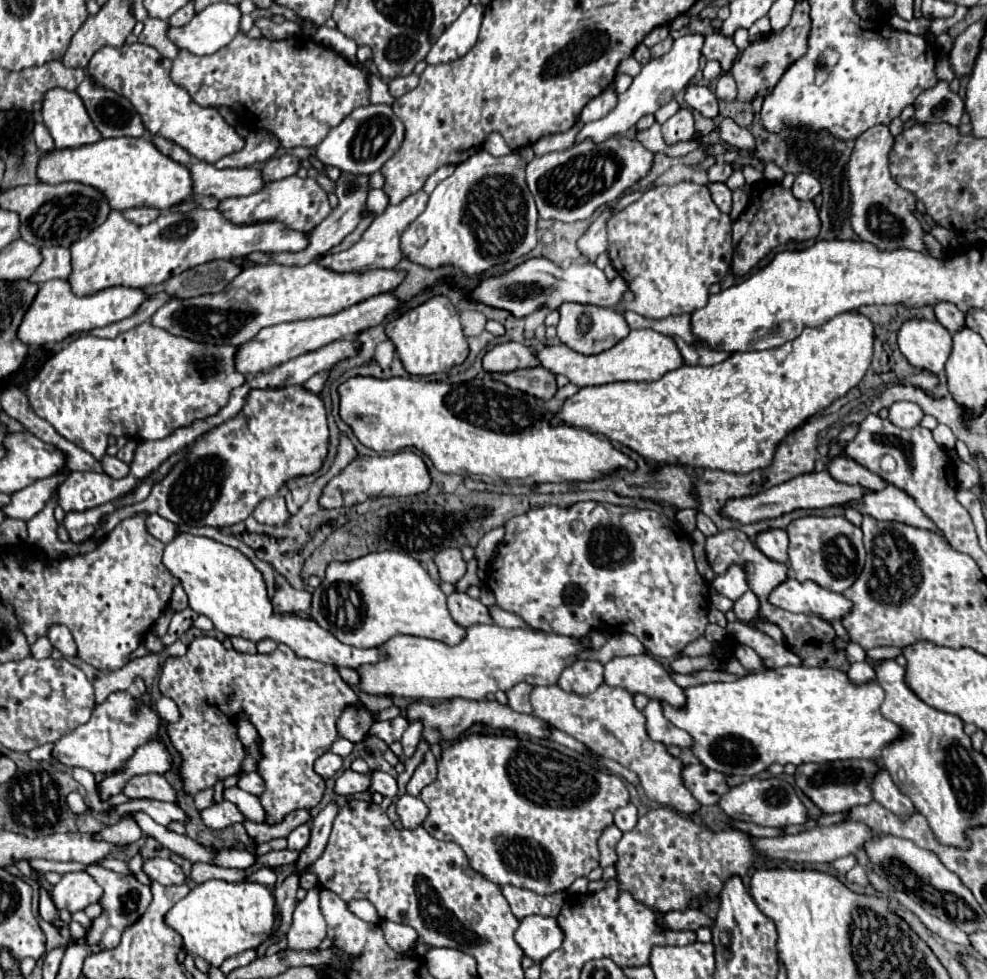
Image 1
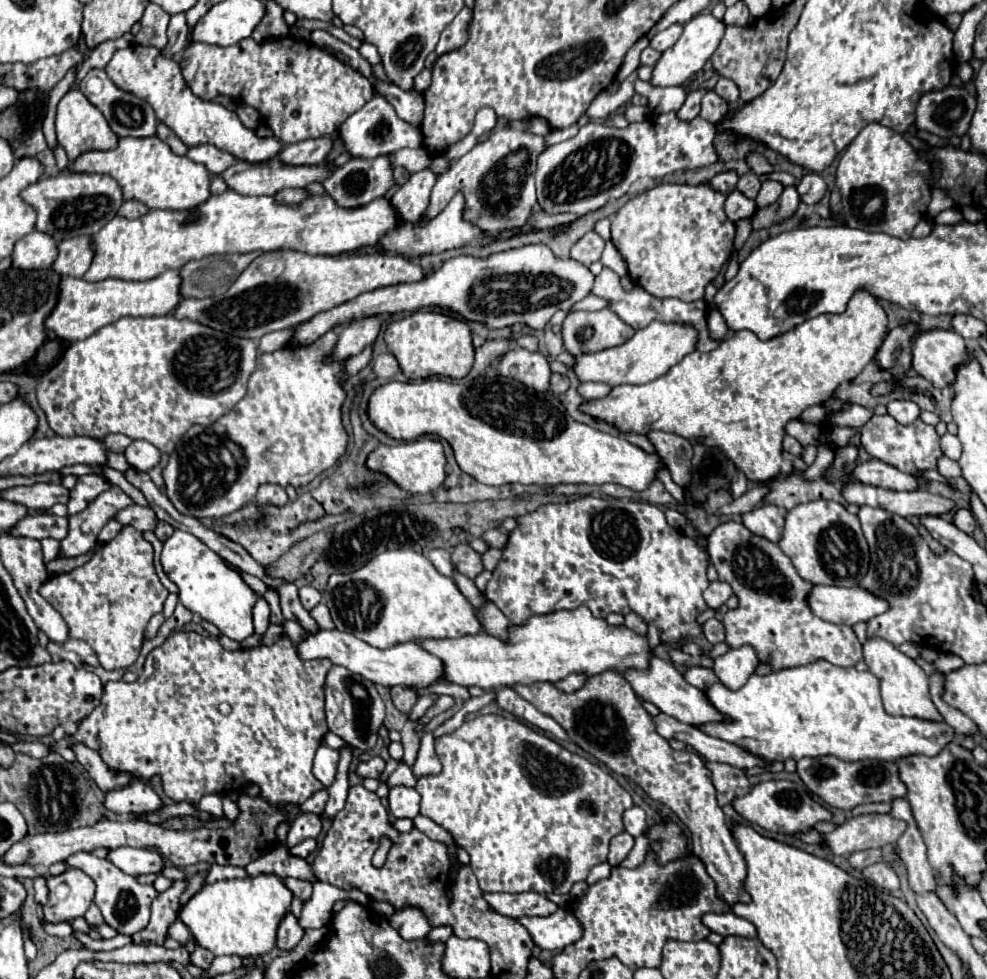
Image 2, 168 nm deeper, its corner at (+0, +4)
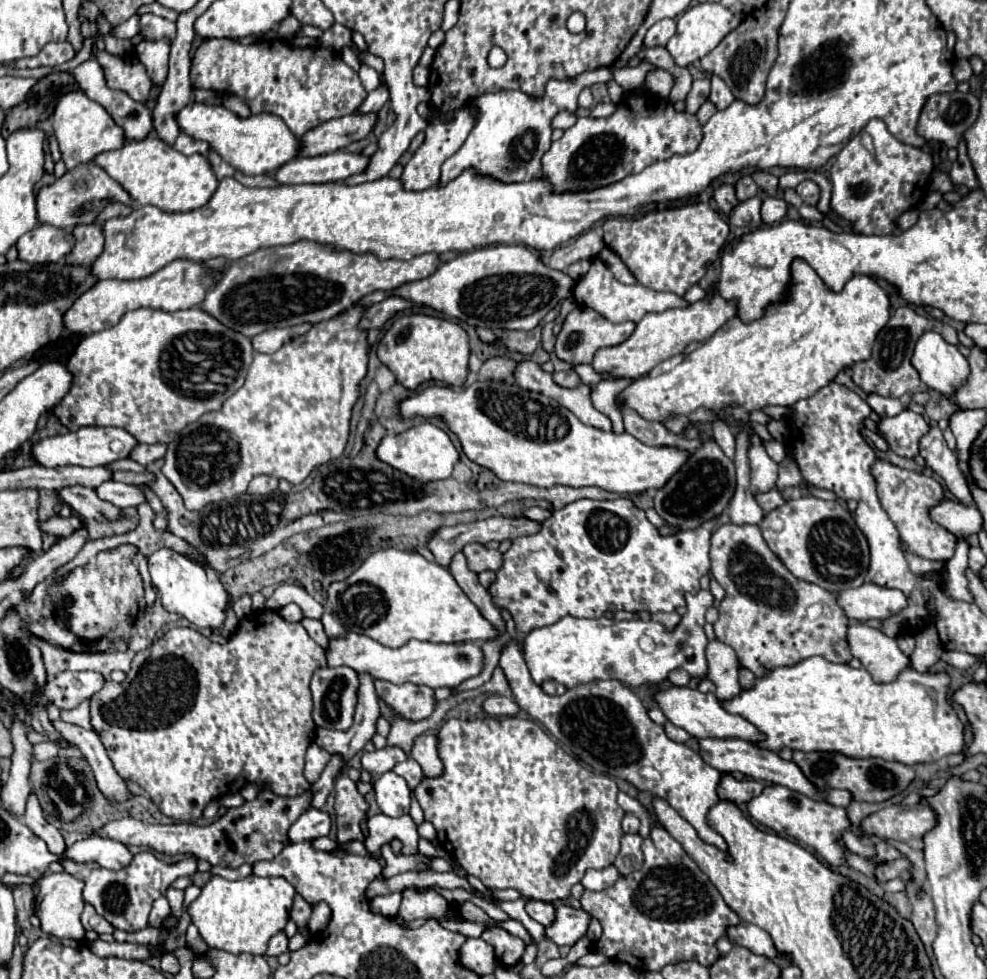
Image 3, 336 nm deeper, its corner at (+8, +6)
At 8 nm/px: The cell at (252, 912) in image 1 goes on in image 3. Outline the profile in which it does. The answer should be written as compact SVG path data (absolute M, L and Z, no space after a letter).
M214 875L202 887L200 897L188 905L188 915L210 949L222 949L236 955L264 955L270 937L284 929L288 921L292 897L294 887L282 877L248 875L244 879L228 881L224 877Z

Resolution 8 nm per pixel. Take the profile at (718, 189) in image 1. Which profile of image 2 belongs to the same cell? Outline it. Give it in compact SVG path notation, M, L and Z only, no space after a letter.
M734 191L732 195L726 197L726 215L730 217L732 223L740 221L740 219L748 219L754 217L756 213L756 201L744 197L740 191Z

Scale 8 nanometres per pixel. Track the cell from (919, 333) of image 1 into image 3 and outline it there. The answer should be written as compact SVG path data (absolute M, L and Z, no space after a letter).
M924 333L912 355L912 365L918 371L922 383L942 395L954 393L962 387L970 375L968 361L962 357L956 345L950 345L938 333Z

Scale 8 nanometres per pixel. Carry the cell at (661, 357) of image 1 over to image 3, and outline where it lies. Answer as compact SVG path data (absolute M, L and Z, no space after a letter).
M714 291L714 297L706 297L698 303L692 303L690 307L670 309L664 313L650 313L636 325L634 333L624 343L598 349L592 359L592 367L596 373L602 375L608 373L618 379L638 379L646 375L650 369L654 369L660 361L682 353L688 343L706 341L732 317L736 317L736 305L732 301L724 301L718 295L718 291Z

